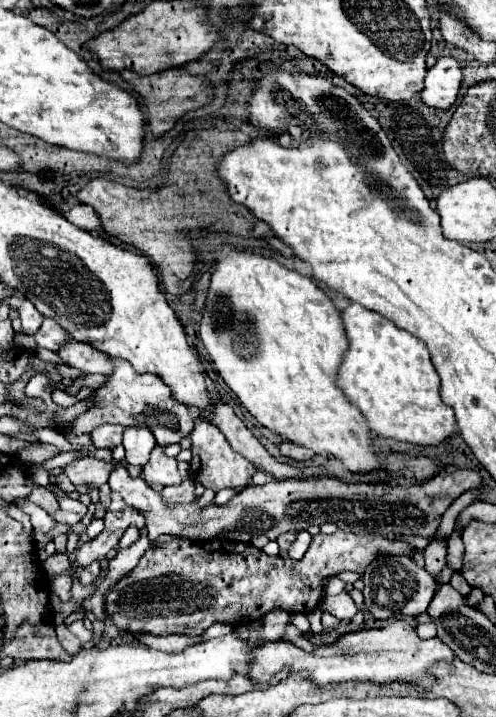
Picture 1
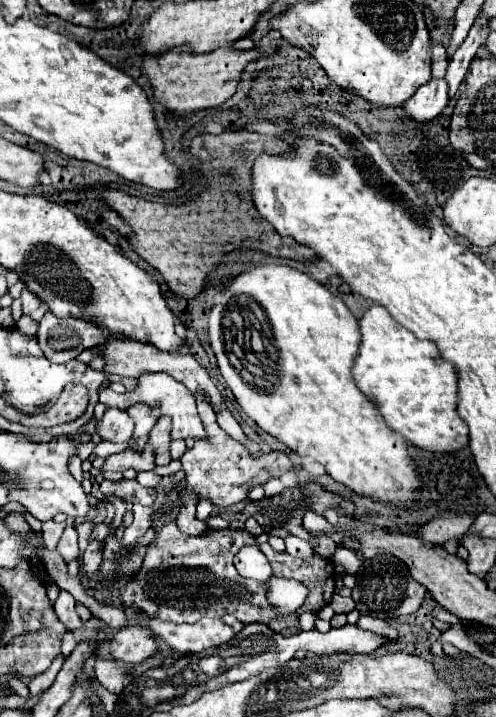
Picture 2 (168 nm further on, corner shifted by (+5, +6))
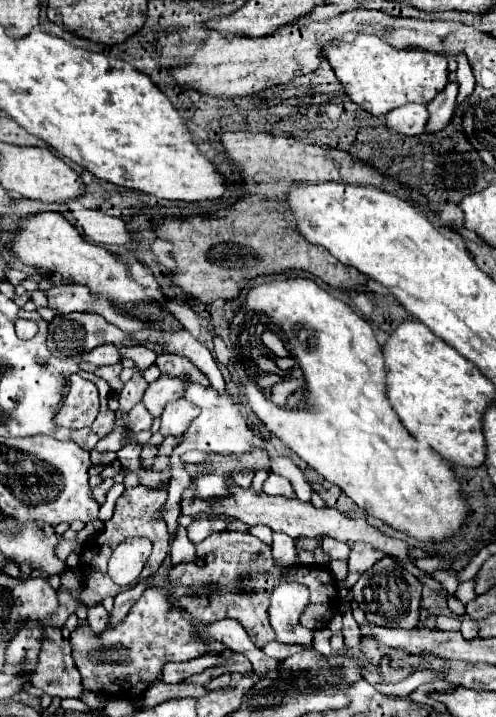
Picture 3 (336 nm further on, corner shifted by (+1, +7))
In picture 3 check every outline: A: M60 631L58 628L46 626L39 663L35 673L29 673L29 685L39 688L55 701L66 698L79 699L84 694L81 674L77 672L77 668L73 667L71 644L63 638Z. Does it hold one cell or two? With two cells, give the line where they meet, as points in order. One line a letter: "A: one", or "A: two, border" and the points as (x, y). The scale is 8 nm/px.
A: one

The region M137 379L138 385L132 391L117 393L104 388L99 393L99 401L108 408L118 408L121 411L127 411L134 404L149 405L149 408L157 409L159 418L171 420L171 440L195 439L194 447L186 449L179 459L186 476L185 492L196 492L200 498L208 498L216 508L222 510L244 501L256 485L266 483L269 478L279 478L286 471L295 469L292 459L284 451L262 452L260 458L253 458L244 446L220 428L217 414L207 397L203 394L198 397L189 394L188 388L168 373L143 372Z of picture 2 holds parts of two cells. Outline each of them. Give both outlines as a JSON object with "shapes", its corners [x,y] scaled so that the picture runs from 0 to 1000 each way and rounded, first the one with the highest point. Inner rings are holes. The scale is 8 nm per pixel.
{"shapes":[[[[288,519],[276,524],[278,537],[266,545],[248,548],[230,547],[222,541],[210,541],[200,548],[200,559],[218,569],[238,569],[244,573],[256,573],[270,563],[300,565],[300,569],[313,569],[321,583],[345,586],[345,614],[375,614],[389,611],[393,614],[413,609],[409,590],[397,576],[393,552],[381,550],[379,541],[363,536],[339,520]]],[[[401,550],[393,561],[413,598],[413,609],[393,614],[391,623],[375,626],[361,640],[367,643],[367,656],[375,664],[373,686],[395,686],[403,695],[419,695],[435,709],[448,711],[492,699],[516,676],[536,674],[542,667],[563,667],[577,657],[595,654],[589,640],[573,629],[528,630],[524,639],[510,639],[492,622],[444,597],[438,577],[415,552]]]]}

